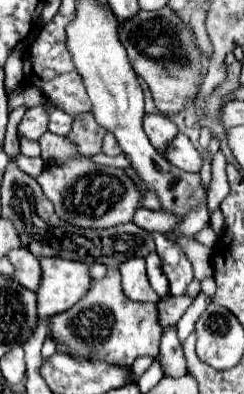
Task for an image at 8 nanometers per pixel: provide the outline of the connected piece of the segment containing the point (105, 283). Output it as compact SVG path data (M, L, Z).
M111 270L109 276L101 280L93 280L87 294L75 306L51 318L51 336L57 342L67 344L75 352L77 360L81 354L81 356L95 356L101 360L109 360L109 364L133 364L137 356L151 356L151 358L157 356L159 340L161 340L161 326L159 326L156 305L129 302L121 290L121 276L117 276L117 270Z

